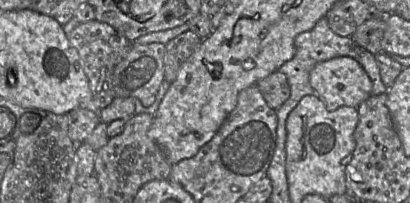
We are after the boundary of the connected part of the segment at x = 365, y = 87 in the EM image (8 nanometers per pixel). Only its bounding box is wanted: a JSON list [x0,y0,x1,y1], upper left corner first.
[310,56,372,108]

